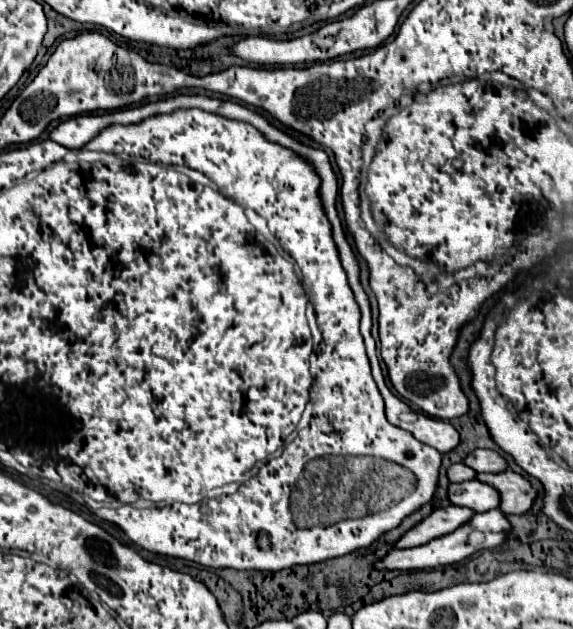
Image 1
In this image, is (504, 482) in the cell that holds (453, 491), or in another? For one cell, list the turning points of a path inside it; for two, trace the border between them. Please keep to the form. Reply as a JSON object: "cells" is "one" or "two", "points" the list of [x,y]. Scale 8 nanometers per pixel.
{"cells":"two","points":[[476,479],[480,480],[480,482],[491,484],[500,492],[500,507]]}

